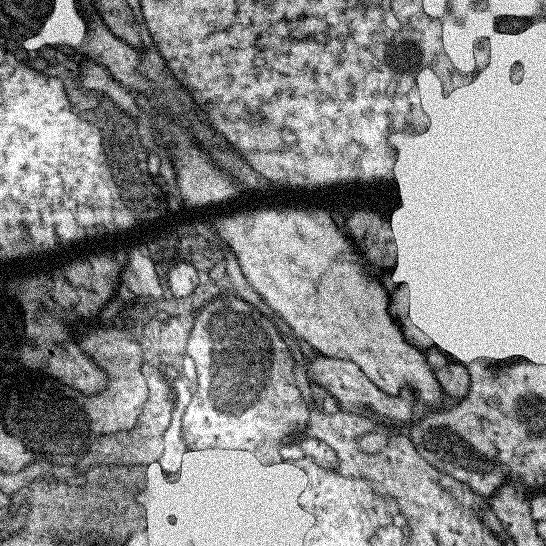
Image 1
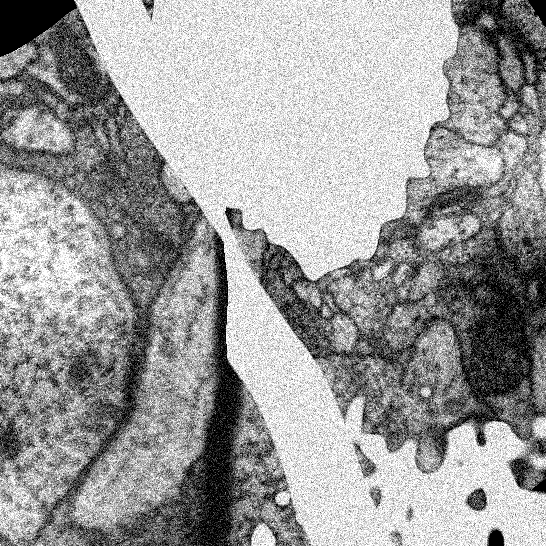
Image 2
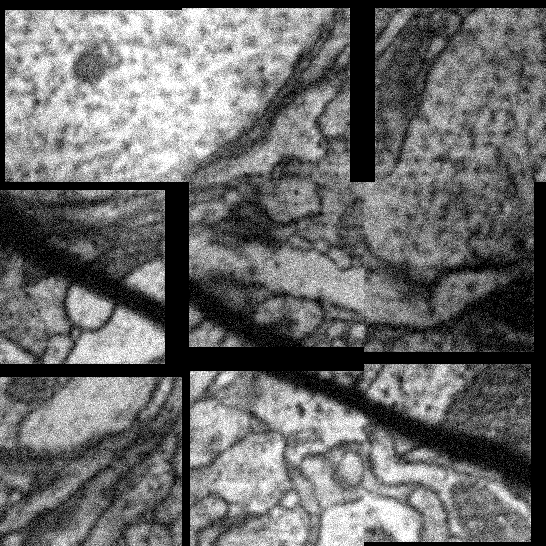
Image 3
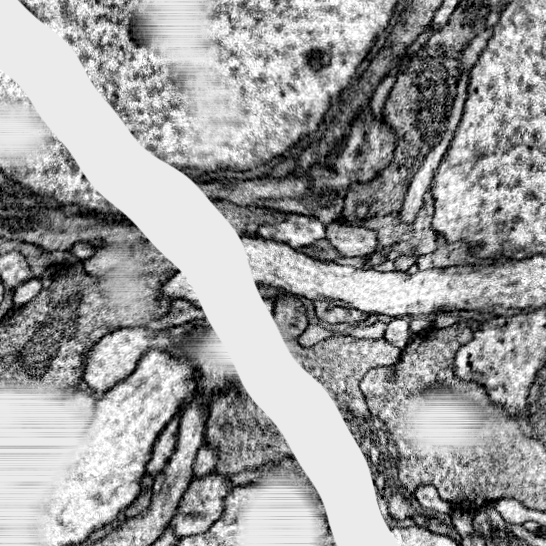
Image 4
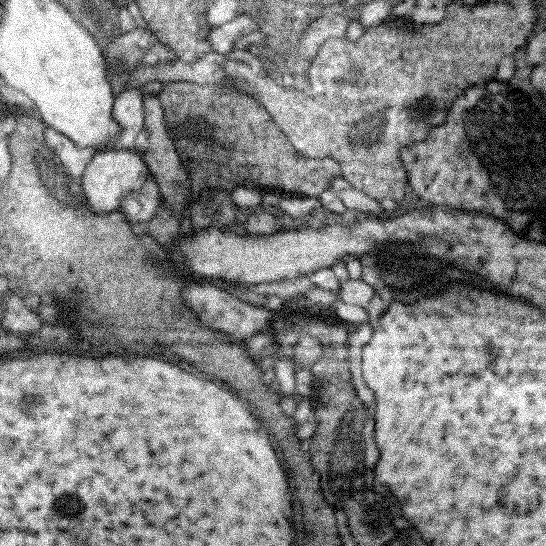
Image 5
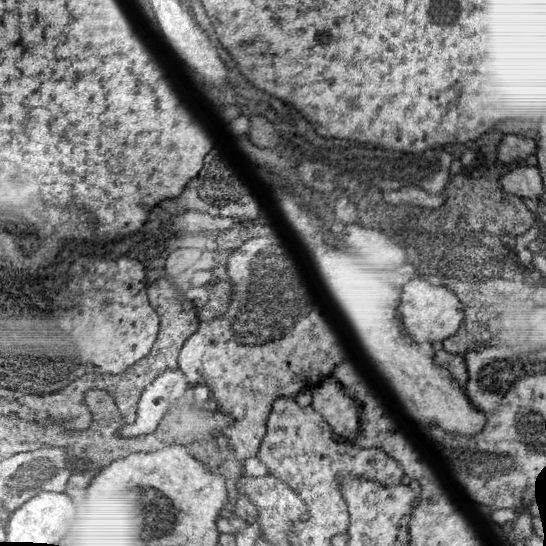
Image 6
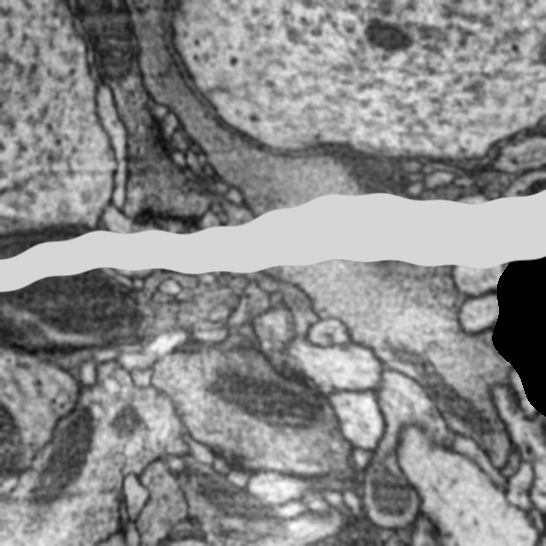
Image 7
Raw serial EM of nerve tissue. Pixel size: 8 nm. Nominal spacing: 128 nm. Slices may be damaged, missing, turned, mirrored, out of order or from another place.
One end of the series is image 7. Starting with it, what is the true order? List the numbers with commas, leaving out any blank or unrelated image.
7, 5, 4, 3, 6, 1, 2

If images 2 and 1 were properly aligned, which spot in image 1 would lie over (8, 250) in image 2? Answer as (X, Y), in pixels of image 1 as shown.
(413, 117)

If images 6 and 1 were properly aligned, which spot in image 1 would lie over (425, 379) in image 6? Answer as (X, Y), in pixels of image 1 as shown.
(434, 380)

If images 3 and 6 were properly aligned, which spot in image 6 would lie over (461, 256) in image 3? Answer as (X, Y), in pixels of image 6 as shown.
(78, 181)

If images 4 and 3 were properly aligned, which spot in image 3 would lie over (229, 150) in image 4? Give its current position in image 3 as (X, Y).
(168, 170)

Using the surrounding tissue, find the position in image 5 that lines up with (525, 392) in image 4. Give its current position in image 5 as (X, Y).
(457, 124)

